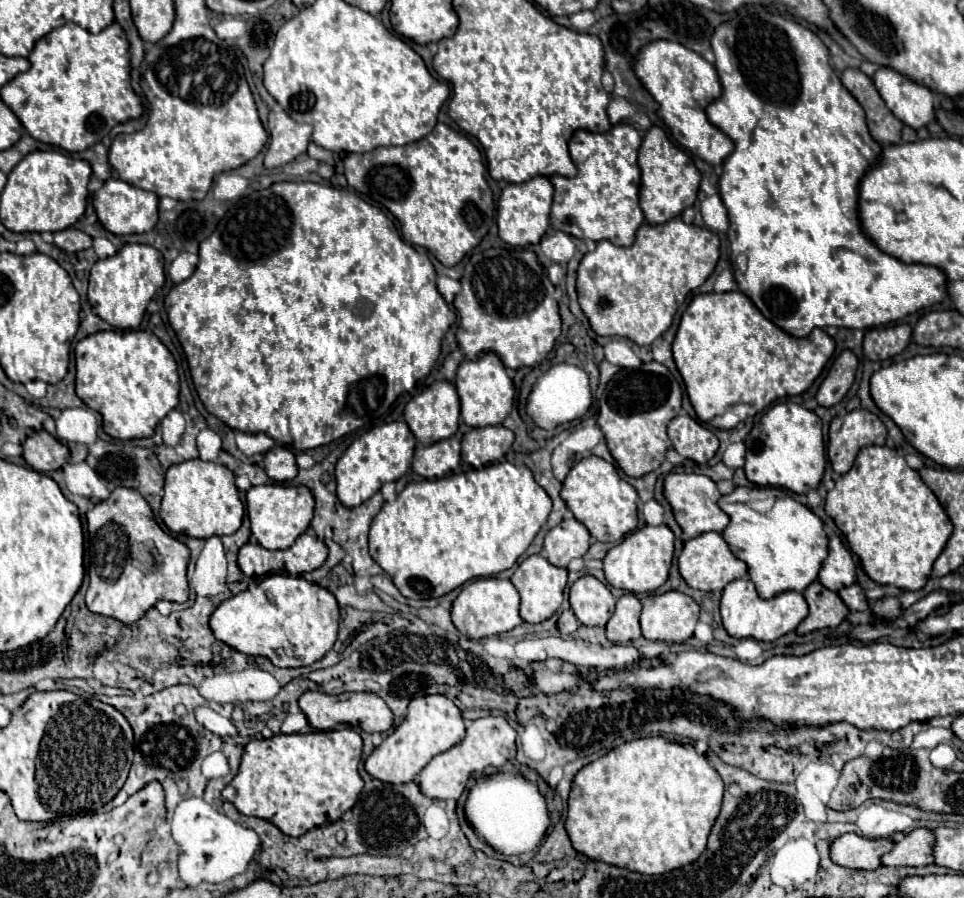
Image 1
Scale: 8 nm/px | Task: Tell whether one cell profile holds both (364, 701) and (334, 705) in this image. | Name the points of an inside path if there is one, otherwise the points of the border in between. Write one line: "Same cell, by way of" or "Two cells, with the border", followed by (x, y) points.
Same cell, by way of (348, 714)

